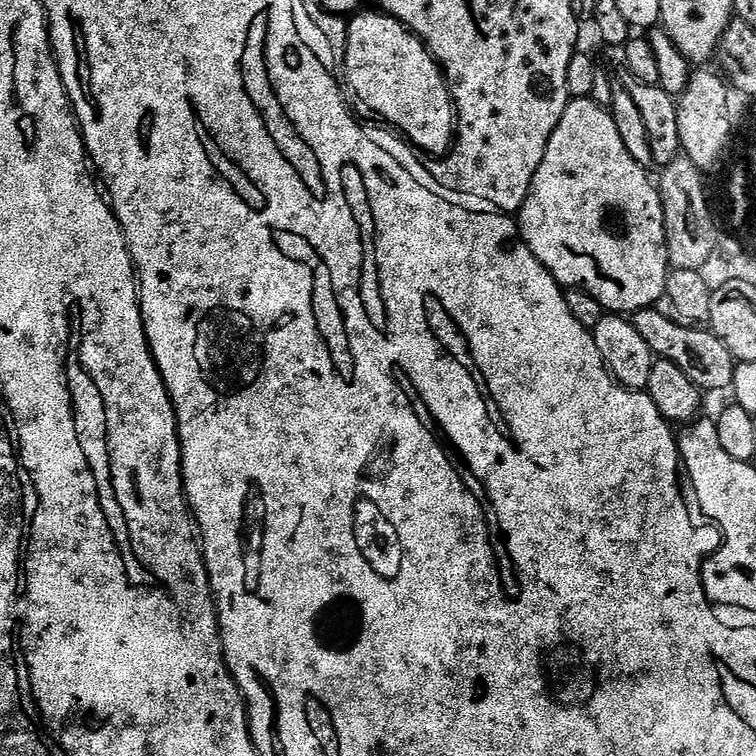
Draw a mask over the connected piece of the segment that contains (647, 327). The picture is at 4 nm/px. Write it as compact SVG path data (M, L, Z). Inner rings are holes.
M659 307L643 308L631 313L630 319L634 330L642 334L646 346L650 346L653 357L669 360L690 378L690 382L697 384L705 393L720 392L731 389L737 360L726 350L726 346L706 328L687 328L679 320L673 318L667 311L659 312Z

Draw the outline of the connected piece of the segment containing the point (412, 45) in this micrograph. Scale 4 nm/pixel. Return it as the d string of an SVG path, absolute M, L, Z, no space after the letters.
M379 10L371 11L358 15L347 31L356 36L360 44L372 44L372 40L380 40L380 36L388 32L388 48L384 48L384 52L376 48L376 52L364 52L358 59L351 59L349 67L355 90L367 99L368 104L378 107L384 117L394 120L401 127L402 134L406 134L421 152L429 157L434 154L446 156L454 143L456 113L440 65L404 24Z

